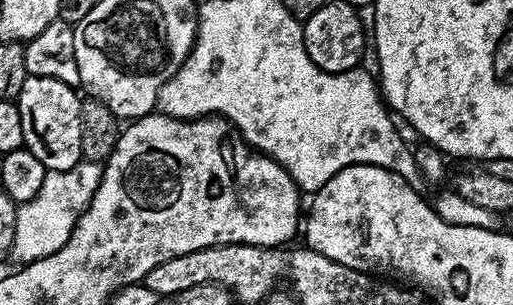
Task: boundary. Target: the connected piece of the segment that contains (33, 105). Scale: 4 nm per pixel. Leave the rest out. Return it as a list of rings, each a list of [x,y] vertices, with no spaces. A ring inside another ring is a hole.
[[[28,76],[17,101],[21,110],[21,130],[25,130],[23,143],[48,170],[69,170],[83,160],[81,150],[81,96],[70,84],[57,78]]]

